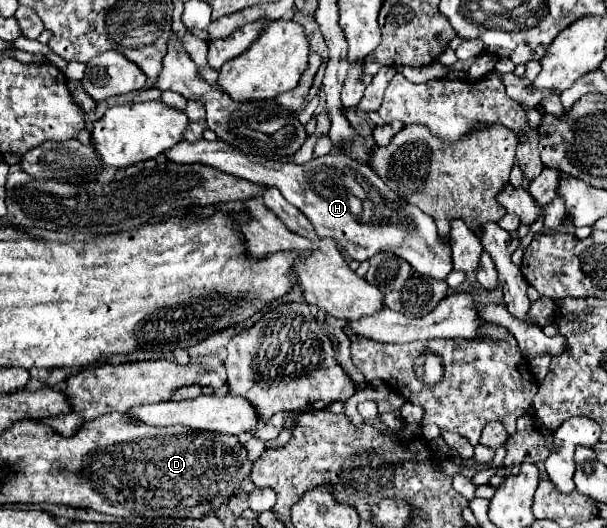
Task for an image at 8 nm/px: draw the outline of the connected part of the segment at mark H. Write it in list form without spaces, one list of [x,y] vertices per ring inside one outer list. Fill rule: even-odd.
[[[201,139],[197,143],[179,141],[165,155],[175,163],[205,163],[229,175],[277,187],[281,195],[313,223],[319,237],[335,239],[335,243],[359,263],[381,251],[389,251],[403,257],[421,275],[431,275],[433,279],[445,281],[453,269],[451,247],[437,233],[435,221],[419,207],[399,199],[371,167],[343,153],[329,153],[295,165],[243,153],[221,139],[213,143]]]

